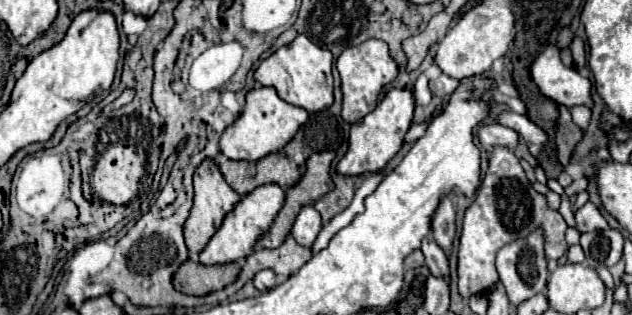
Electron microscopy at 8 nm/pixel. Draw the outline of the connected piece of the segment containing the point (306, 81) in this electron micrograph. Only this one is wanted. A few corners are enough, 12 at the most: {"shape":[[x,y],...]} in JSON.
{"shape":[[305,35],[255,69],[255,81],[315,113],[333,103],[333,55]]}

